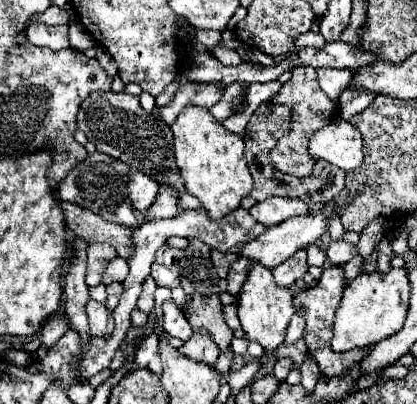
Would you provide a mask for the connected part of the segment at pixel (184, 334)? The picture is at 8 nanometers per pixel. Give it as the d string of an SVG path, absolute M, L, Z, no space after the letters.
M163 302L163 330L179 340L189 340L191 338L191 326L185 320L181 308L173 302Z

